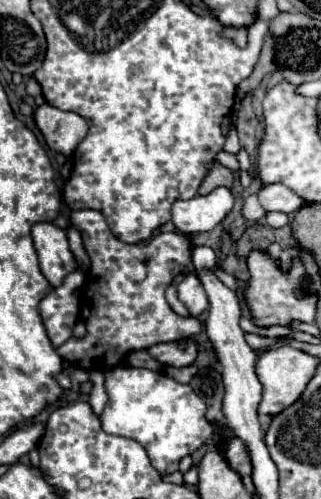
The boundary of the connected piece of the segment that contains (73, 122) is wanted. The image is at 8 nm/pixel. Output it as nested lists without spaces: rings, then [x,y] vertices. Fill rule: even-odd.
[[[48,103],[40,105],[34,111],[34,121],[36,121],[36,127],[40,129],[40,133],[44,135],[46,145],[52,151],[64,153],[64,155],[72,155],[76,145],[88,133],[88,123],[80,115],[76,115],[72,111],[56,109]]]

